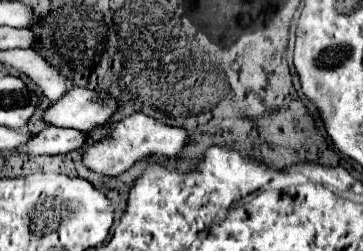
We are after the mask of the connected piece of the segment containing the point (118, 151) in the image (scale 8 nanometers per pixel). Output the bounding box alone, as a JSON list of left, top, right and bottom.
[84,114,190,176]

